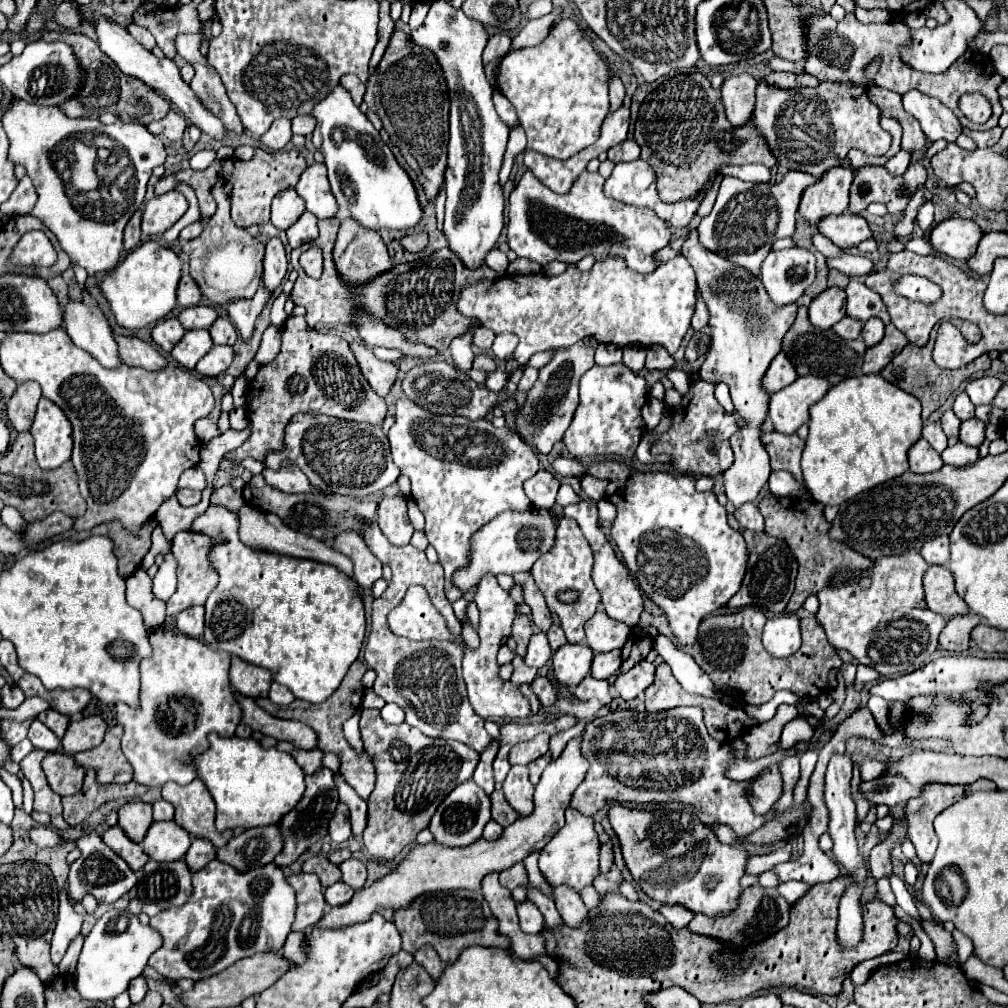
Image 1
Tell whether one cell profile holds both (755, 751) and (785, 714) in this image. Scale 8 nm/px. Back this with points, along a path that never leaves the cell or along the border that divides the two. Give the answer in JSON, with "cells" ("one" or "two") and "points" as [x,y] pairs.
{"cells":"one","points":[[767,732]]}

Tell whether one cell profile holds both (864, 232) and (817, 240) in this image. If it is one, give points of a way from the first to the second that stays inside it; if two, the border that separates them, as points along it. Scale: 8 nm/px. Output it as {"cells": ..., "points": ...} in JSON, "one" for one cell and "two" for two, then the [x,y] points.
{"cells":"two","points":[[819,231],[821,232],[821,235],[826,236],[828,240],[831,240],[838,248],[841,248],[843,251]]}

